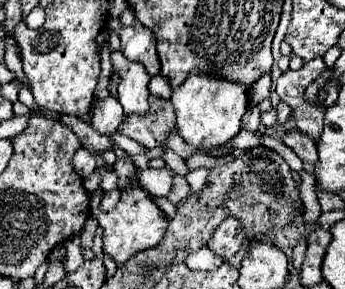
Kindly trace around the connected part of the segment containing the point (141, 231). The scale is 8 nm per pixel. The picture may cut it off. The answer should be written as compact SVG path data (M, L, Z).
M118 160L114 172L118 174L118 188L124 190L120 204L112 212L92 210L92 216L98 220L98 224L104 230L104 254L110 256L120 266L120 264L124 264L124 260L136 256L136 252L144 252L144 250L156 246L166 232L168 220L156 208L152 198L138 186L136 168L128 160Z

